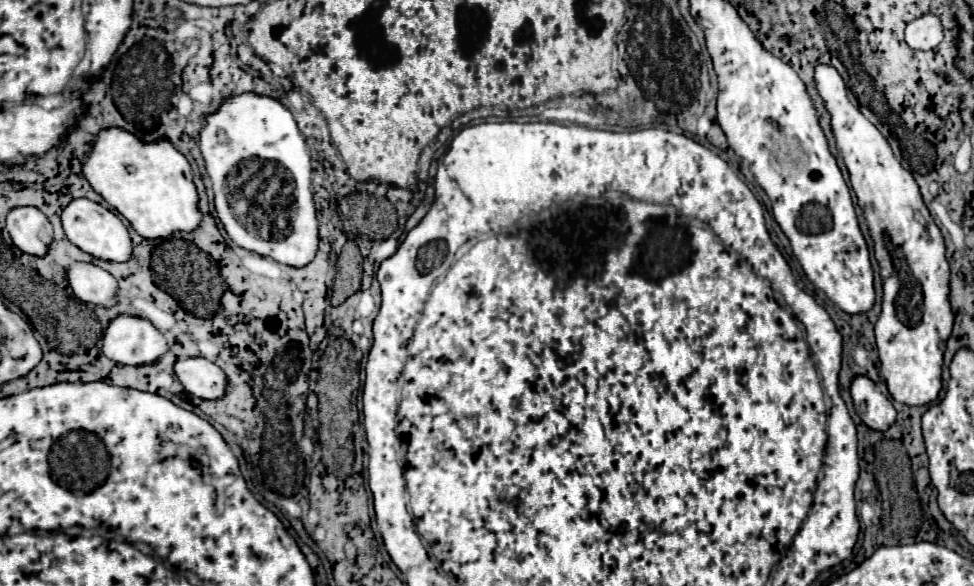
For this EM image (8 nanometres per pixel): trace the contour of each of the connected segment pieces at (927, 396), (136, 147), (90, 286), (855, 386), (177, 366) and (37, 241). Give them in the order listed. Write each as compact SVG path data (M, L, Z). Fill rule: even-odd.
M816 64L814 66L814 82L816 90L830 114L830 126L836 138L836 148L848 168L850 174L850 186L858 198L860 208L864 210L864 218L868 224L870 238L874 242L874 256L880 266L882 276L882 312L878 316L878 322L874 326L876 334L876 346L880 354L880 372L888 384L890 394L896 402L908 404L908 406L924 406L938 398L942 390L942 356L946 348L946 340L952 334L954 326L954 314L948 302L948 290L950 290L950 268L946 260L946 246L940 234L940 228L930 218L930 212L922 200L922 194L918 190L916 180L908 170L902 168L902 164L892 154L892 148L888 146L886 138L880 134L880 130L862 116L862 112L850 104L846 96L846 86L842 76L834 66L828 64Z
M102 128L98 132L94 146L90 152L86 152L86 160L82 164L82 174L90 182L90 186L114 208L118 210L132 228L144 236L144 238L166 238L166 234L172 234L176 230L192 232L200 226L202 214L198 210L198 194L192 182L192 170L188 160L174 148L174 144L166 138L144 142L142 138L134 136L132 132L124 128Z
M74 262L66 268L68 284L82 302L108 306L108 298L114 298L118 282L106 270L90 262Z
M854 376L850 386L850 396L858 416L872 430L884 432L886 428L890 428L890 424L894 424L896 410L892 402L876 388L876 384L870 378Z
M182 358L174 362L174 374L192 396L214 400L224 394L224 372L206 358Z
M18 206L6 214L6 230L14 244L32 256L44 256L52 240L52 224L34 206Z

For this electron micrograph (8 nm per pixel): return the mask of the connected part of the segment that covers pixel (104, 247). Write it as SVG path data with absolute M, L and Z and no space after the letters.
M76 198L62 210L62 228L68 236L68 240L82 248L84 252L90 252L92 256L100 260L114 260L114 262L126 262L132 256L132 244L126 226L122 220L108 208L104 208L98 202L92 202L88 198Z

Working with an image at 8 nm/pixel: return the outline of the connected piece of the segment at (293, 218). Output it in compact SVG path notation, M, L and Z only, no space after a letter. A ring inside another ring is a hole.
M242 92L224 98L216 112L204 118L200 130L200 152L212 180L214 206L230 240L244 250L272 256L288 266L306 266L318 248L318 222L312 200L312 166L308 146L290 110L272 96Z

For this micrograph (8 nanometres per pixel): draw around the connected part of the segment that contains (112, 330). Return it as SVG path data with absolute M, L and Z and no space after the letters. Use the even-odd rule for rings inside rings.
M116 316L104 330L102 352L120 364L154 364L166 350L166 338L152 322L138 316Z

